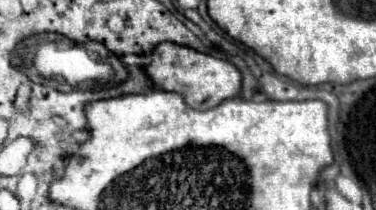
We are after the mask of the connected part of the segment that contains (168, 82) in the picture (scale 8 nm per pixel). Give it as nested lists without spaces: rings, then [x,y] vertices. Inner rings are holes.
[[[176,43],[156,45],[152,51],[152,61],[144,71],[154,87],[182,95],[184,101],[194,109],[212,109],[218,103],[236,97],[240,91],[240,73],[232,63]]]

